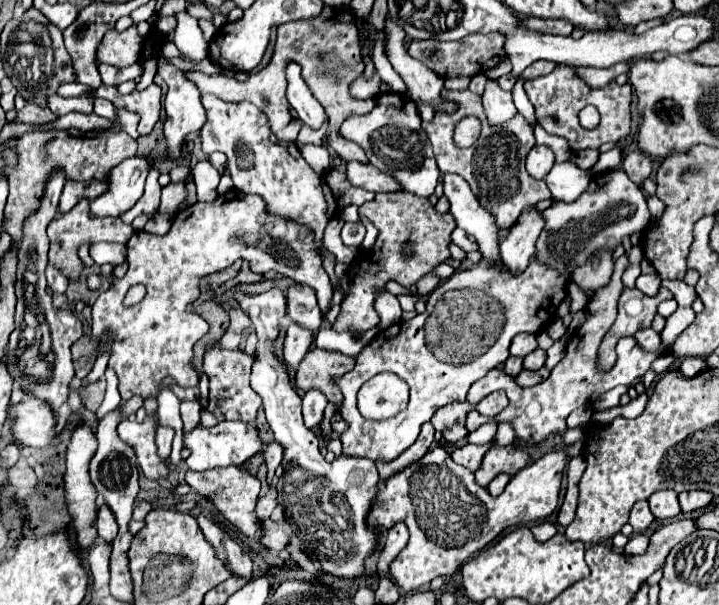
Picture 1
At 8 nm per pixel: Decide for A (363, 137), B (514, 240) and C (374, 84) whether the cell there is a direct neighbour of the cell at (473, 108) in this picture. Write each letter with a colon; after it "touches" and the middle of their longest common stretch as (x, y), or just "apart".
A: touches (431, 147)
B: touches (519, 215)
C: apart

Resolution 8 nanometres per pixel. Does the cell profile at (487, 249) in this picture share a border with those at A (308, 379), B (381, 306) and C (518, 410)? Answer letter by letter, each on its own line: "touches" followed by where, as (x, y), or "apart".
A: touches (343, 375)
B: touches (391, 325)
C: touches (476, 381)

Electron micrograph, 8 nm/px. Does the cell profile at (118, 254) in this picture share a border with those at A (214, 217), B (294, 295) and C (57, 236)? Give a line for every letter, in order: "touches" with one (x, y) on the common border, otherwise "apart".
A: touches (125, 252)
B: apart
C: touches (108, 241)

